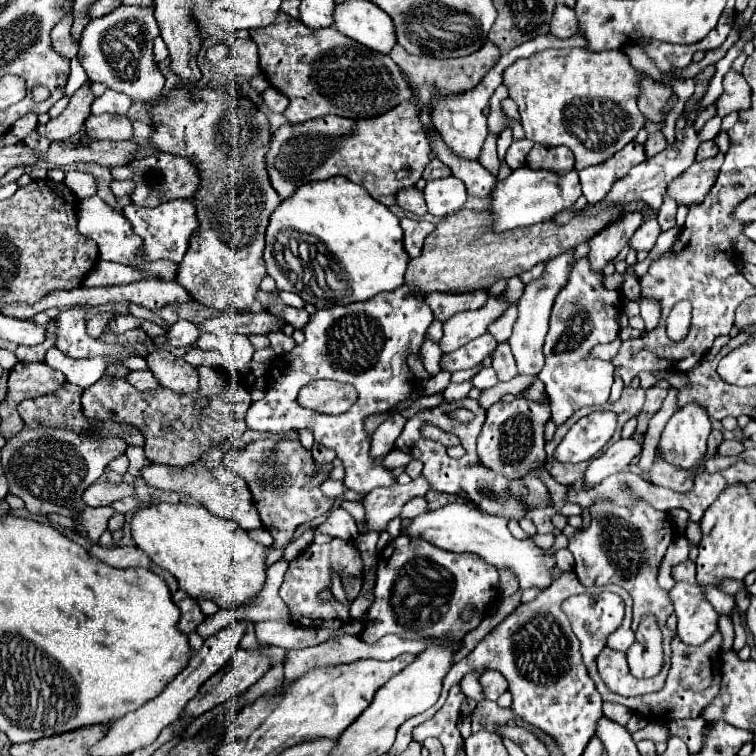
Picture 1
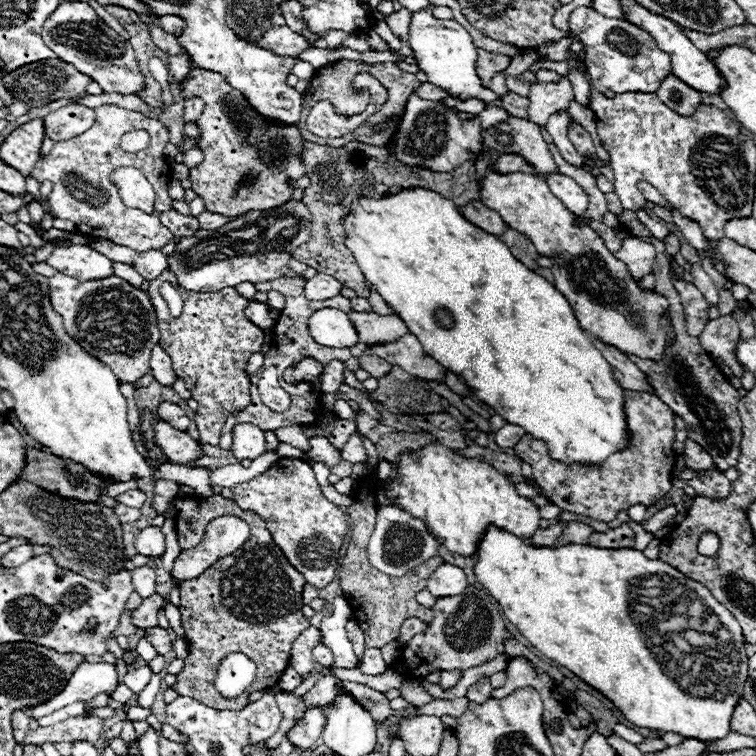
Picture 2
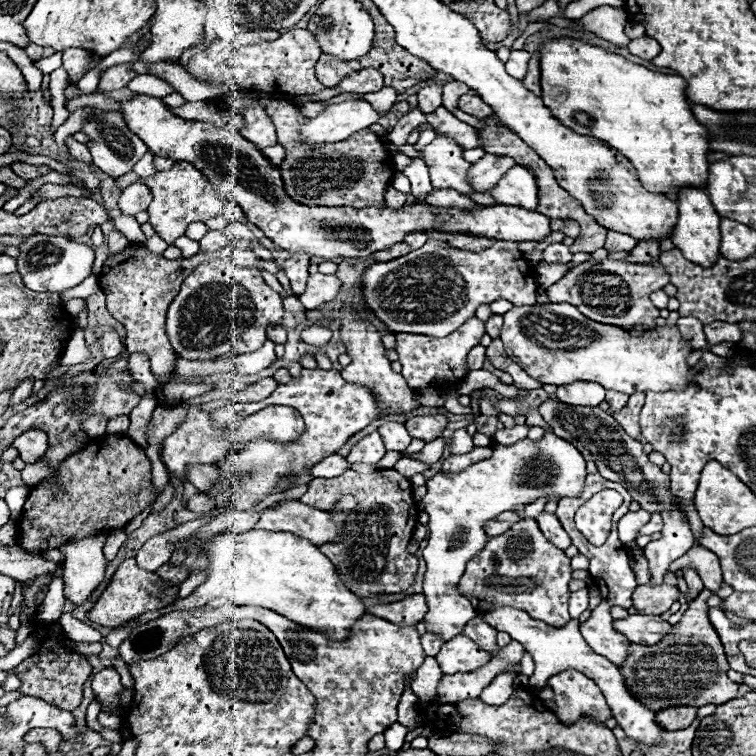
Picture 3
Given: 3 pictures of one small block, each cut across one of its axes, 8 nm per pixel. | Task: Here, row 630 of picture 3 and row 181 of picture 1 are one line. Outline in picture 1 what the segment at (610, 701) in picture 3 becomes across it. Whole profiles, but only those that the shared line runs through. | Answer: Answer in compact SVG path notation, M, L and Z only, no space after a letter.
M518 168L514 170L504 182L498 182L494 196L492 196L492 208L494 214L494 228L498 232L512 230L520 226L532 226L544 220L554 218L562 210L568 210L578 198L582 196L578 172L546 172L546 170L532 170L532 168Z

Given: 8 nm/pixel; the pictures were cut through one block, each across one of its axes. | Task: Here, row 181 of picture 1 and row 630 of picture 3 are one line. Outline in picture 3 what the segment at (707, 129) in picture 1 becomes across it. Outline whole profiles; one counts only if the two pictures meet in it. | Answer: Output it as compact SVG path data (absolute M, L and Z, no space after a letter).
M632 614L624 620L614 620L614 628L626 634L630 642L650 646L650 644L658 644L666 634L670 634L672 624L662 620L662 616Z

